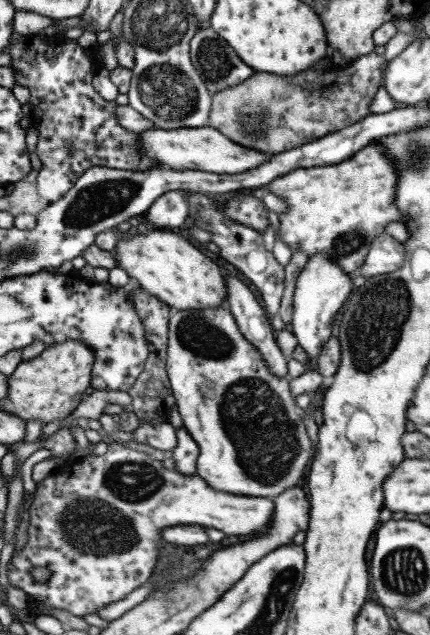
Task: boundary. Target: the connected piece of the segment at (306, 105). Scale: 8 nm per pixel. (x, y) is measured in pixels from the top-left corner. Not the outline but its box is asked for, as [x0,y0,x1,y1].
[208,52,385,156]

